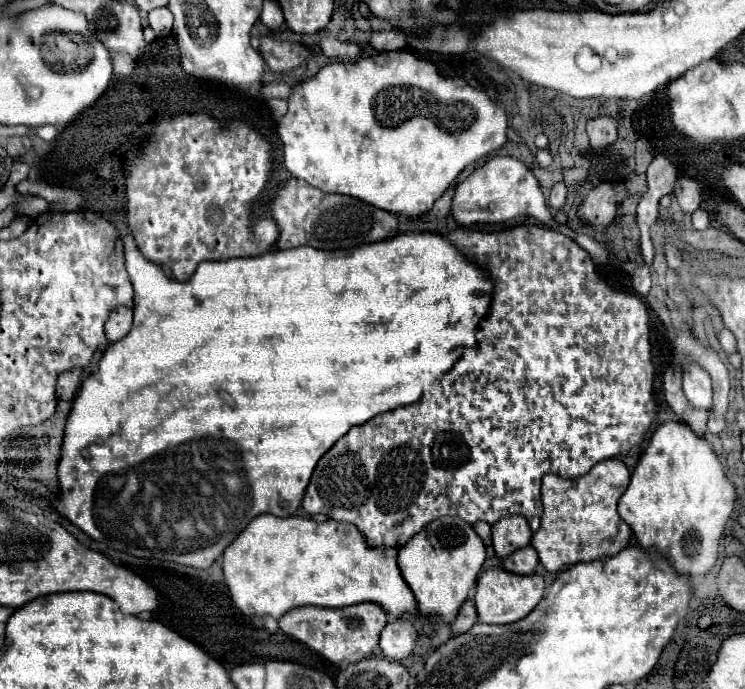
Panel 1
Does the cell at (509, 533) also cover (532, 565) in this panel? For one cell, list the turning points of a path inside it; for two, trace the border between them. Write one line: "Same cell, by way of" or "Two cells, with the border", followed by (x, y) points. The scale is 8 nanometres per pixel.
Two cells, with the border (503, 560), (512, 555), (512, 553), (531, 545)

